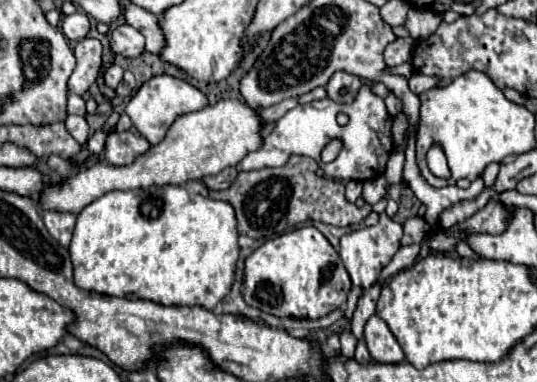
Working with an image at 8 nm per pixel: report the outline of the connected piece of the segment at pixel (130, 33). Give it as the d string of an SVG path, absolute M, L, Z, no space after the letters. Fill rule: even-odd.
M120 25L108 33L110 51L122 57L138 57L144 51L144 37L130 25Z

